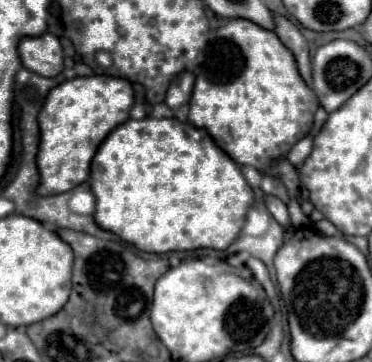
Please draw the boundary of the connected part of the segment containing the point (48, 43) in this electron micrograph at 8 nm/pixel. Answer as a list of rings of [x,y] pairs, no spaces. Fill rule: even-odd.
[[[51,33],[23,37],[19,43],[19,57],[23,67],[41,77],[55,77],[63,69],[63,49],[59,39]]]

